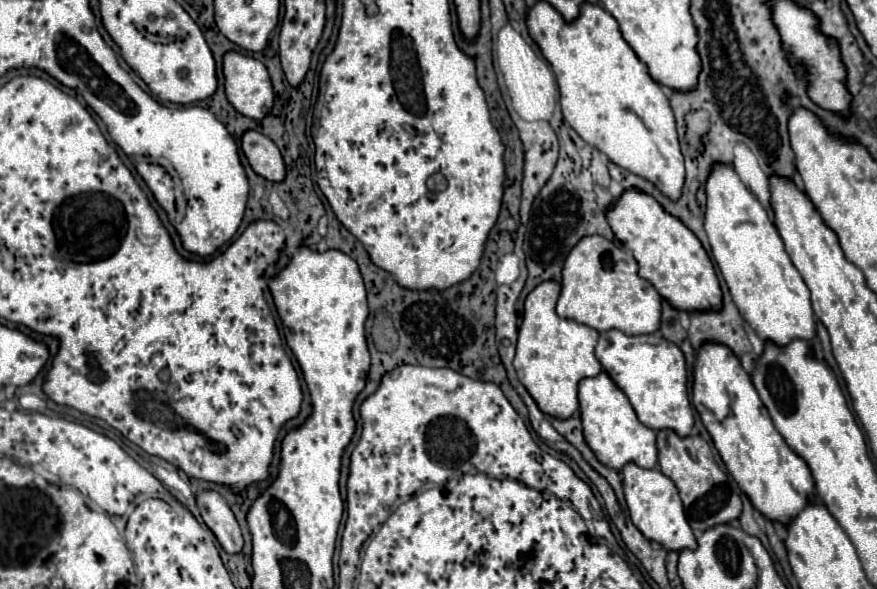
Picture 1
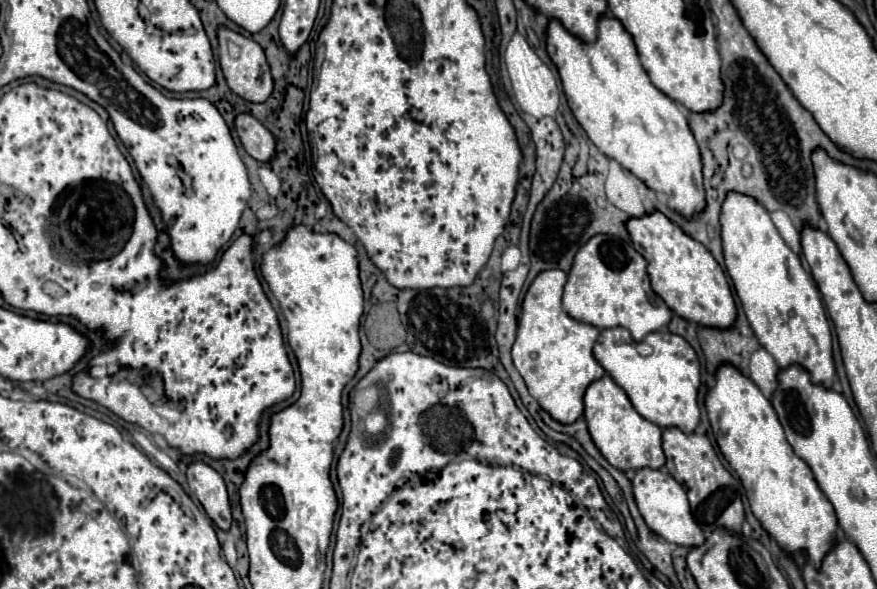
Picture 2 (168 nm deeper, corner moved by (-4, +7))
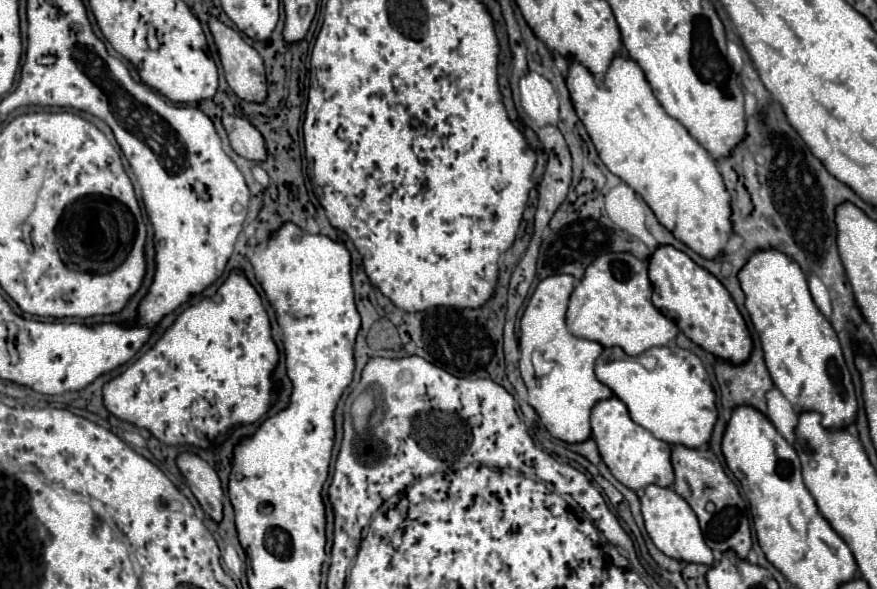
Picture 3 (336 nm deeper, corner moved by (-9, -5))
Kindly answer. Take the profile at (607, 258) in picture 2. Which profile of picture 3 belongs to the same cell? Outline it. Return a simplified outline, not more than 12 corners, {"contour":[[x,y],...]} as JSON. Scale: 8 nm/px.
{"contour":[[604,253],[570,295],[572,335],[638,357],[678,327],[646,263]]}

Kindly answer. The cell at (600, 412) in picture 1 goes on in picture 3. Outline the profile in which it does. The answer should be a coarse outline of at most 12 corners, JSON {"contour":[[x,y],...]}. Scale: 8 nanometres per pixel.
{"contour":[[618,397],[592,407],[592,439],[632,491],[670,487],[672,445]]}

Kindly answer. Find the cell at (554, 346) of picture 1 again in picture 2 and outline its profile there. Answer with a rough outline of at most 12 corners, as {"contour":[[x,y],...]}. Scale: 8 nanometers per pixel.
{"contour":[[541,271],[521,305],[513,363],[559,423],[605,375],[599,329],[561,307],[567,273]]}

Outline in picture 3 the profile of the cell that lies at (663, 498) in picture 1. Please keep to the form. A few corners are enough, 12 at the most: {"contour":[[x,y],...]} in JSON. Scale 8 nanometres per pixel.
{"contour":[[670,487],[640,499],[652,543],[672,559],[712,565],[698,519]]}

